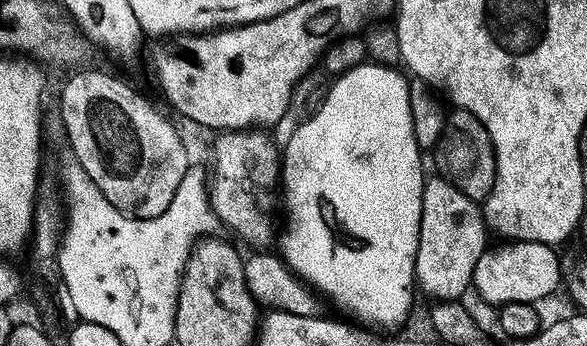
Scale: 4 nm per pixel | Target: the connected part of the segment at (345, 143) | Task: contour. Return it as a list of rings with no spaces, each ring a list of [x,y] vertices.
[[[361,61],[356,64],[355,67],[337,74],[335,78],[331,80],[330,86],[325,90],[322,100],[320,101],[320,107],[317,108],[315,113],[305,119],[293,132],[292,135],[287,136],[286,142],[282,147],[282,207],[284,203],[284,236],[280,239],[280,249],[278,249],[278,255],[281,259],[288,264],[289,270],[296,276],[299,276],[304,283],[311,285],[321,296],[329,295],[334,302],[340,307],[345,307],[354,318],[355,322],[360,325],[367,325],[369,328],[376,329],[374,327],[396,327],[404,318],[408,315],[408,310],[412,307],[412,287],[414,291],[414,284],[416,283],[416,254],[418,253],[418,241],[420,240],[420,218],[422,217],[422,193],[424,192],[424,185],[426,182],[426,174],[424,175],[424,167],[420,164],[420,156],[422,156],[422,150],[418,144],[416,144],[414,137],[414,125],[412,124],[411,117],[411,103],[408,96],[408,82],[407,78],[403,78],[394,69],[395,66],[385,65],[383,62],[377,61]]]

